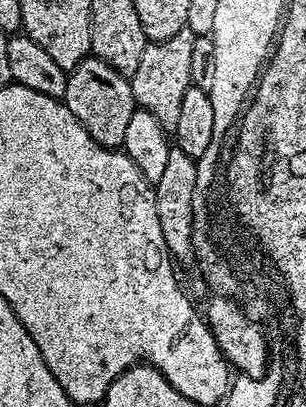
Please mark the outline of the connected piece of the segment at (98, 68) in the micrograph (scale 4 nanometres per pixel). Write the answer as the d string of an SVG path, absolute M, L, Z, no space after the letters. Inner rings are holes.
M86 57L73 71L68 72L66 95L67 109L75 113L79 125L91 133L92 139L105 148L118 150L126 144L126 130L138 110L133 99L130 80L105 60Z

